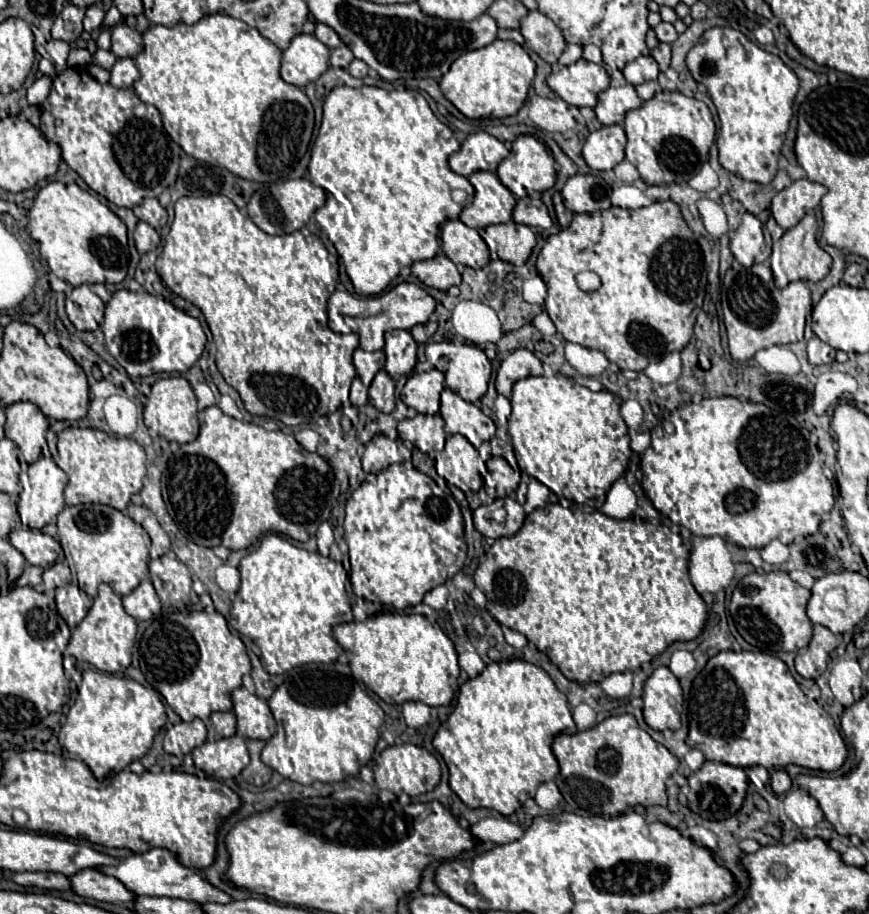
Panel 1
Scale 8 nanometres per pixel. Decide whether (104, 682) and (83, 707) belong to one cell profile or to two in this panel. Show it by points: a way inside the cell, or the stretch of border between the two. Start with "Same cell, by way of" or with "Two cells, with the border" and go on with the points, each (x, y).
Same cell, by way of (100, 699)

